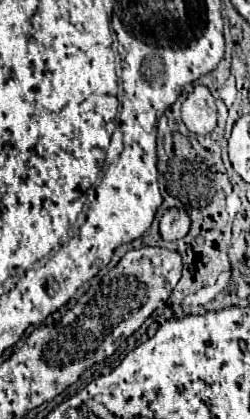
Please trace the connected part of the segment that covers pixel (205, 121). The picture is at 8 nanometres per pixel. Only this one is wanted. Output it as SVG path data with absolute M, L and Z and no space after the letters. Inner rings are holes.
M196 87L182 105L182 121L196 135L210 135L216 129L216 105L206 87Z

